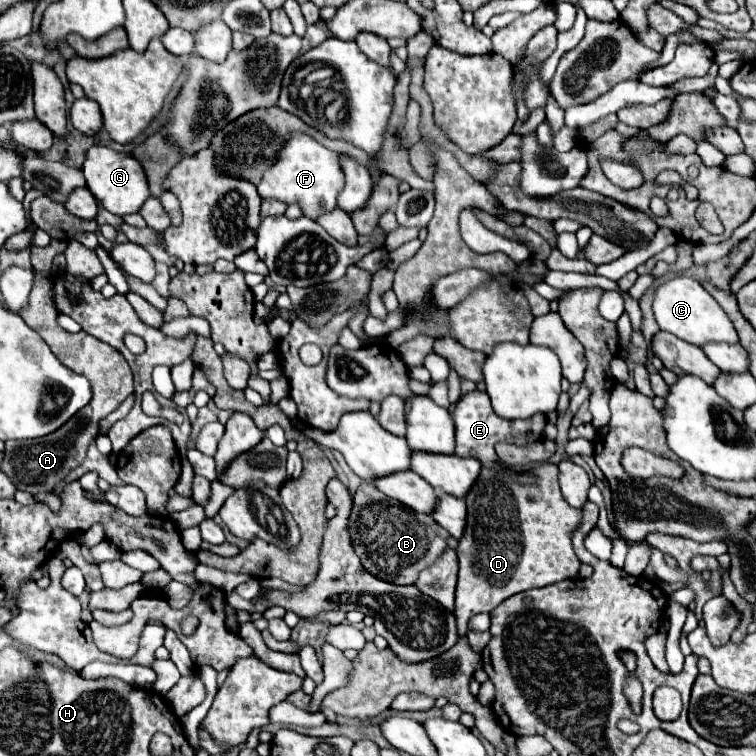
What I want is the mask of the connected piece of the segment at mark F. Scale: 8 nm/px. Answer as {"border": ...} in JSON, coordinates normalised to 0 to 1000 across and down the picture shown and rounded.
{"border":[[[399,175],[384,177],[378,193],[368,201],[365,217],[347,230],[339,243],[347,262],[365,262],[378,270],[397,270],[402,286],[418,291],[426,280],[444,275],[444,257],[452,251],[455,228],[447,217],[447,204],[421,190],[415,183]]]}

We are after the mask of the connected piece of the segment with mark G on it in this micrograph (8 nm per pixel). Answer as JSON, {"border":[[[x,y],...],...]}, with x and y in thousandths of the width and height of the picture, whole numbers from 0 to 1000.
{"border":[[[122,193],[114,201],[114,212],[108,217],[108,228],[111,228],[111,235],[114,235],[116,251],[148,283],[164,286],[164,283],[183,280],[185,272],[198,262],[193,230],[190,230],[188,220],[185,220],[185,214],[180,209],[175,209],[172,204],[151,201],[146,196],[140,196],[140,193]]]}

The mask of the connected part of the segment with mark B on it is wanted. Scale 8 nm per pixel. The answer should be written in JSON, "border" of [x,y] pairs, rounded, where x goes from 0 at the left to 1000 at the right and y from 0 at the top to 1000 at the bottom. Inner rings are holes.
{"border":[[[479,638],[468,656],[463,683],[463,709],[479,749],[503,767],[519,772],[548,772],[553,754],[569,749],[590,725],[593,704],[579,696],[566,680],[548,677],[519,659],[511,659],[492,640]]]}

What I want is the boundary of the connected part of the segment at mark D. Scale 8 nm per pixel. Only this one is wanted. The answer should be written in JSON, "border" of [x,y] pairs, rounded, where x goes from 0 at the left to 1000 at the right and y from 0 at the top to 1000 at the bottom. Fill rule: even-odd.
{"border":[[[714,614],[706,616],[704,622],[706,638],[704,640],[690,640],[664,622],[648,622],[638,619],[627,646],[622,646],[622,653],[616,653],[614,664],[619,672],[616,680],[616,701],[611,712],[606,714],[606,772],[603,772],[603,802],[601,802],[601,815],[603,815],[603,831],[606,841],[614,844],[619,833],[619,820],[627,812],[648,810],[653,807],[661,796],[669,791],[696,783],[701,778],[717,778],[728,775],[751,765],[762,765],[767,741],[762,738],[757,728],[757,714],[754,704],[765,698],[770,688],[770,677],[765,672],[757,672],[738,643],[738,616],[735,614]]]}

